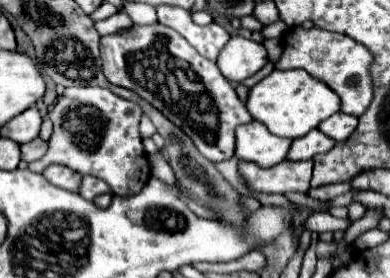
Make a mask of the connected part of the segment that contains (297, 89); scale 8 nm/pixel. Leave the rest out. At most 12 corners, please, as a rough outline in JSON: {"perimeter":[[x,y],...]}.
{"perimeter":[[275,68],[249,90],[247,110],[295,140],[341,100],[305,70]]}

